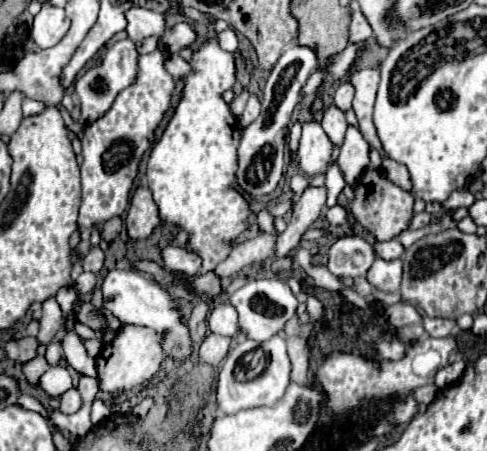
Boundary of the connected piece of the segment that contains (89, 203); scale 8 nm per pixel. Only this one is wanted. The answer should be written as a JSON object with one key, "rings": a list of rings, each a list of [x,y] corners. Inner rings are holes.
{"rings":[[[158,49],[148,55],[140,55],[138,79],[126,87],[114,101],[112,109],[98,121],[86,127],[82,135],[82,207],[78,217],[80,243],[72,249],[72,263],[82,261],[90,251],[90,235],[94,227],[102,227],[114,215],[122,215],[130,201],[132,183],[138,173],[144,151],[152,145],[152,135],[162,121],[162,115],[170,107],[170,95],[174,91],[174,79],[164,69],[168,53]]]}

